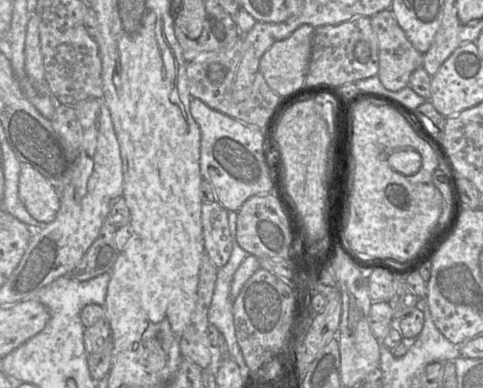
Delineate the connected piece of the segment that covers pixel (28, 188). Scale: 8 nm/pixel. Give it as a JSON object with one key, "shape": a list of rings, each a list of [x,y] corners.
{"shape":[[[25,163],[20,164],[18,195],[35,220],[47,224],[55,219],[60,194],[39,171]]]}

